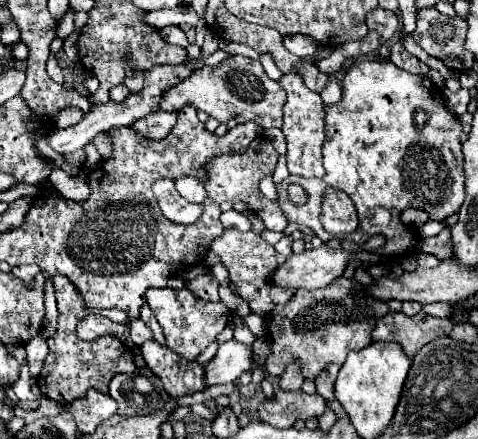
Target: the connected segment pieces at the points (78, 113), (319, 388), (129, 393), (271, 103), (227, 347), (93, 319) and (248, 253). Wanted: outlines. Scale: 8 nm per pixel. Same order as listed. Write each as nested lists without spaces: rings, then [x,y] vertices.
[[[66,107],[56,115],[56,127],[70,127],[76,125],[82,119],[82,109],[80,107]]]
[[[328,365],[324,367],[318,377],[314,379],[316,383],[316,393],[322,395],[326,401],[332,401],[334,399],[334,381],[336,381],[336,375],[340,371],[340,365]]]
[[[118,373],[110,381],[108,395],[118,403],[120,415],[148,415],[170,401],[170,395],[164,391],[162,381],[152,373]]]
[[[234,55],[216,67],[202,67],[194,71],[188,79],[184,79],[184,83],[180,83],[180,87],[172,87],[172,91],[164,95],[164,111],[178,111],[186,103],[196,105],[220,123],[226,123],[228,119],[236,119],[238,123],[254,121],[264,129],[272,129],[282,127],[282,107],[286,103],[286,95],[280,83],[266,75],[260,61]]]
[[[238,341],[220,343],[218,353],[206,365],[206,383],[234,383],[244,371],[250,371],[254,365],[252,347]]]
[[[88,315],[88,317],[78,321],[78,337],[80,339],[92,341],[92,339],[102,337],[102,335],[114,335],[122,343],[126,343],[130,339],[130,331],[126,325],[112,323],[110,319],[102,317],[102,315]]]
[[[224,229],[210,249],[230,271],[230,279],[248,279],[250,265],[274,265],[276,251],[254,231],[242,233],[238,229]]]

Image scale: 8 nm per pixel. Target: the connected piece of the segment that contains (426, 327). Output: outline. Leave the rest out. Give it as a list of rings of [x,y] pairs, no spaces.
[[[420,311],[414,317],[408,317],[404,313],[388,313],[384,319],[380,319],[372,331],[374,341],[396,341],[404,347],[404,351],[414,357],[426,343],[450,335],[454,323],[448,323],[448,319],[432,317],[424,311]]]

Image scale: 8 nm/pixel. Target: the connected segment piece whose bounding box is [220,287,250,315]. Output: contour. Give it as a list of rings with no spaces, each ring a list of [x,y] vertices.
[[[220,287],[220,301],[224,301],[236,315],[248,315],[248,313],[250,313],[248,303],[246,303],[242,297],[232,295],[226,287]]]

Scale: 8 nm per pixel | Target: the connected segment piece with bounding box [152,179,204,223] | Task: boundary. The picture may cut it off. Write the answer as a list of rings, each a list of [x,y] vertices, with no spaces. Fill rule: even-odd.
[[[156,179],[156,183],[152,183],[152,191],[164,217],[174,223],[194,223],[204,211],[202,205],[188,203],[184,197],[180,197],[172,179]]]

